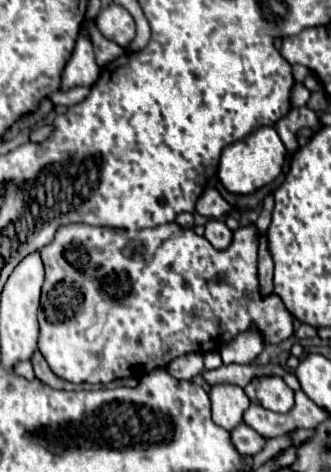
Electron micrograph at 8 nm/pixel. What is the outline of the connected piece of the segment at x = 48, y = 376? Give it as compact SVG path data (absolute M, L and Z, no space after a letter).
M35 351L31 363L33 363L33 369L35 369L35 377L37 377L39 381L43 381L45 385L49 385L49 387L53 387L53 389L69 389L69 387L71 387L65 379L57 377L57 375L49 369L47 361L43 359L43 355L41 355L39 351Z

